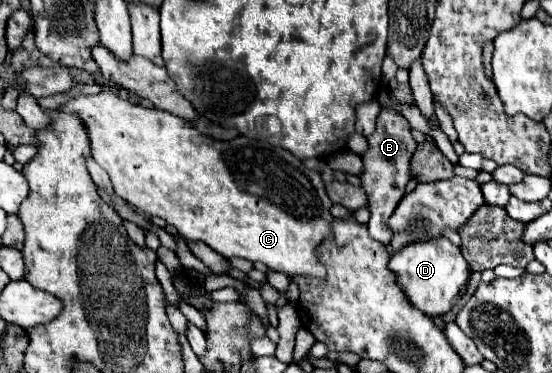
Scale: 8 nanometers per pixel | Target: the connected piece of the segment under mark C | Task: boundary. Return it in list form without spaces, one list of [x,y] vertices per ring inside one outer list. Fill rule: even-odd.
[[[99,92],[95,96],[79,96],[71,102],[67,102],[65,106],[61,106],[59,110],[63,112],[77,112],[85,126],[87,126],[87,132],[91,136],[91,152],[93,152],[93,158],[95,162],[105,168],[111,176],[111,182],[113,182],[113,188],[115,188],[115,194],[121,196],[125,202],[133,204],[135,208],[141,208],[145,214],[149,216],[159,216],[163,220],[167,220],[167,224],[175,226],[175,230],[185,238],[185,240],[201,240],[205,242],[207,246],[211,246],[217,254],[221,254],[223,258],[245,258],[249,262],[263,262],[267,264],[271,270],[275,272],[281,272],[285,276],[315,276],[315,278],[321,278],[325,280],[325,266],[319,262],[317,258],[317,246],[331,238],[331,224],[333,224],[333,216],[331,216],[331,198],[327,196],[327,190],[325,190],[325,184],[319,176],[319,172],[315,170],[309,170],[303,166],[301,160],[297,160],[291,152],[287,152],[285,148],[279,148],[279,146],[273,146],[273,144],[267,144],[263,140],[251,140],[251,138],[245,138],[245,136],[239,136],[231,142],[221,142],[221,140],[215,140],[215,138],[209,138],[209,136],[203,136],[199,134],[193,126],[189,126],[187,122],[183,122],[181,118],[173,116],[173,114],[167,114],[165,110],[159,110],[159,108],[143,108],[139,104],[131,104],[123,98],[117,98],[115,94],[111,92]]]

